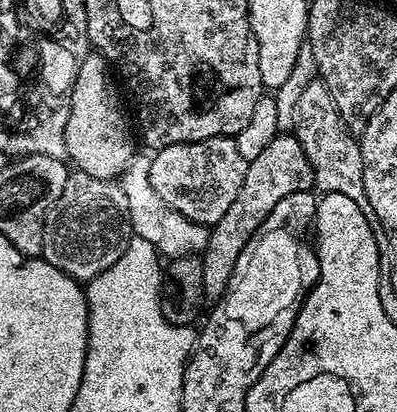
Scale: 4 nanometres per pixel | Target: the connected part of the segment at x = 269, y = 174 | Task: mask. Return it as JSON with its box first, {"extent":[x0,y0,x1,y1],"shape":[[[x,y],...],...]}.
{"extent":[201,132,314,300],"shape":[[[291,132],[279,133],[273,140],[273,144],[268,144],[262,150],[261,156],[257,156],[257,160],[248,162],[245,184],[241,184],[241,192],[237,192],[229,212],[225,212],[225,216],[221,216],[221,220],[217,220],[217,224],[210,227],[207,246],[201,255],[205,272],[205,296],[208,300],[218,300],[223,297],[223,293],[229,288],[229,276],[233,276],[233,268],[236,267],[237,258],[244,251],[245,244],[261,228],[261,224],[269,216],[269,212],[273,212],[273,208],[277,208],[277,204],[281,204],[281,200],[285,200],[285,196],[293,196],[293,192],[311,190],[314,184],[313,168],[305,156],[301,144]]]}

